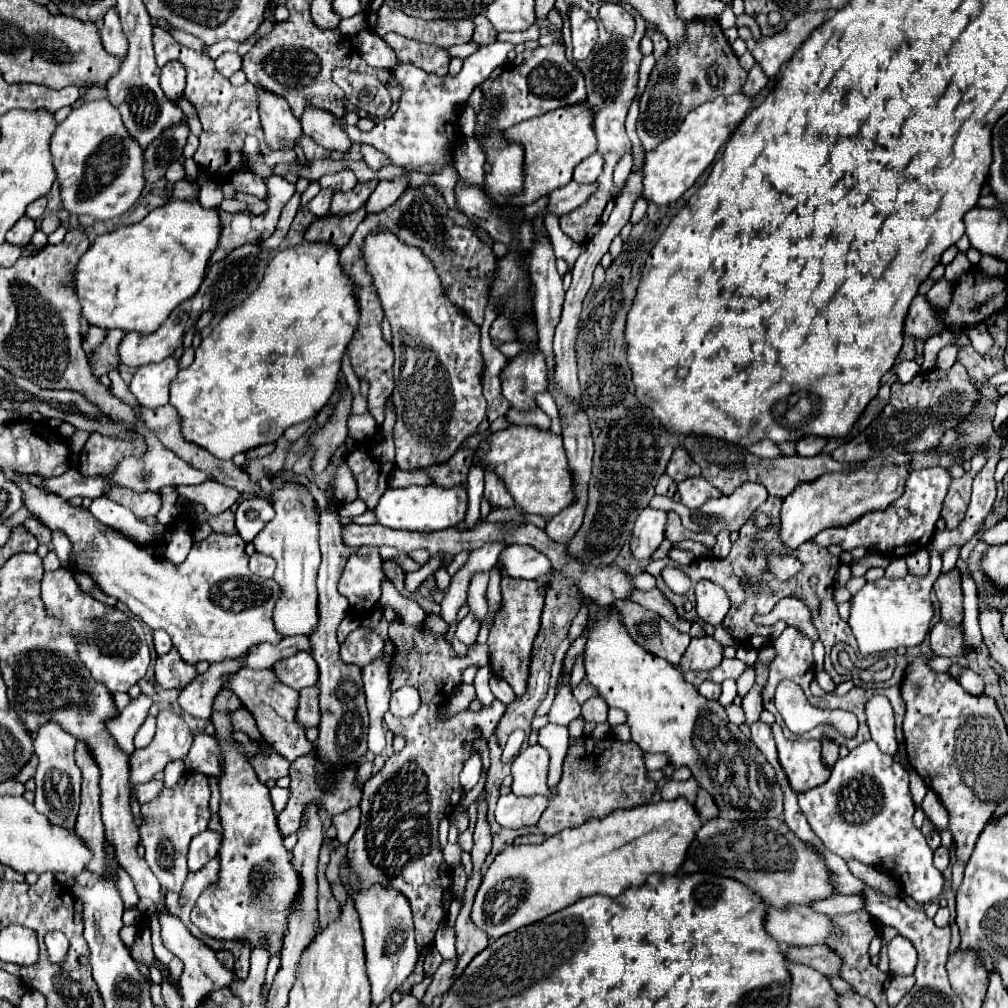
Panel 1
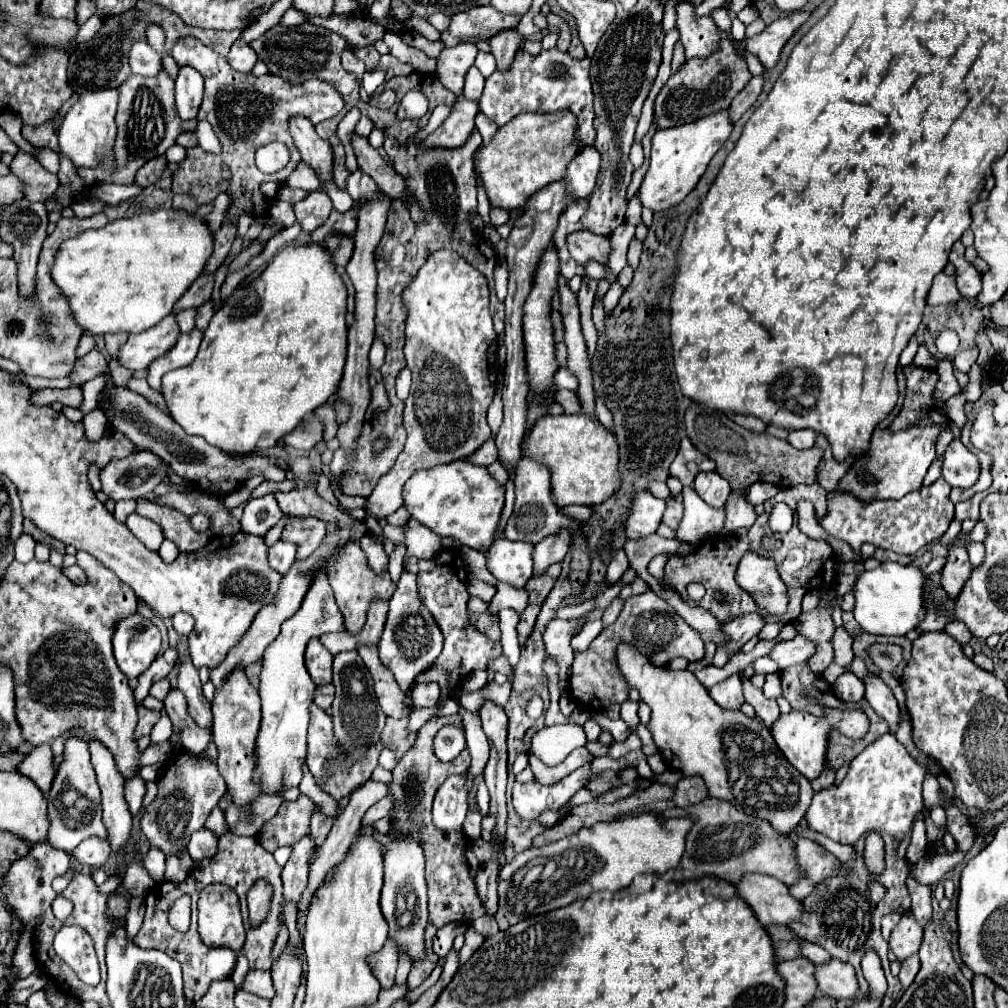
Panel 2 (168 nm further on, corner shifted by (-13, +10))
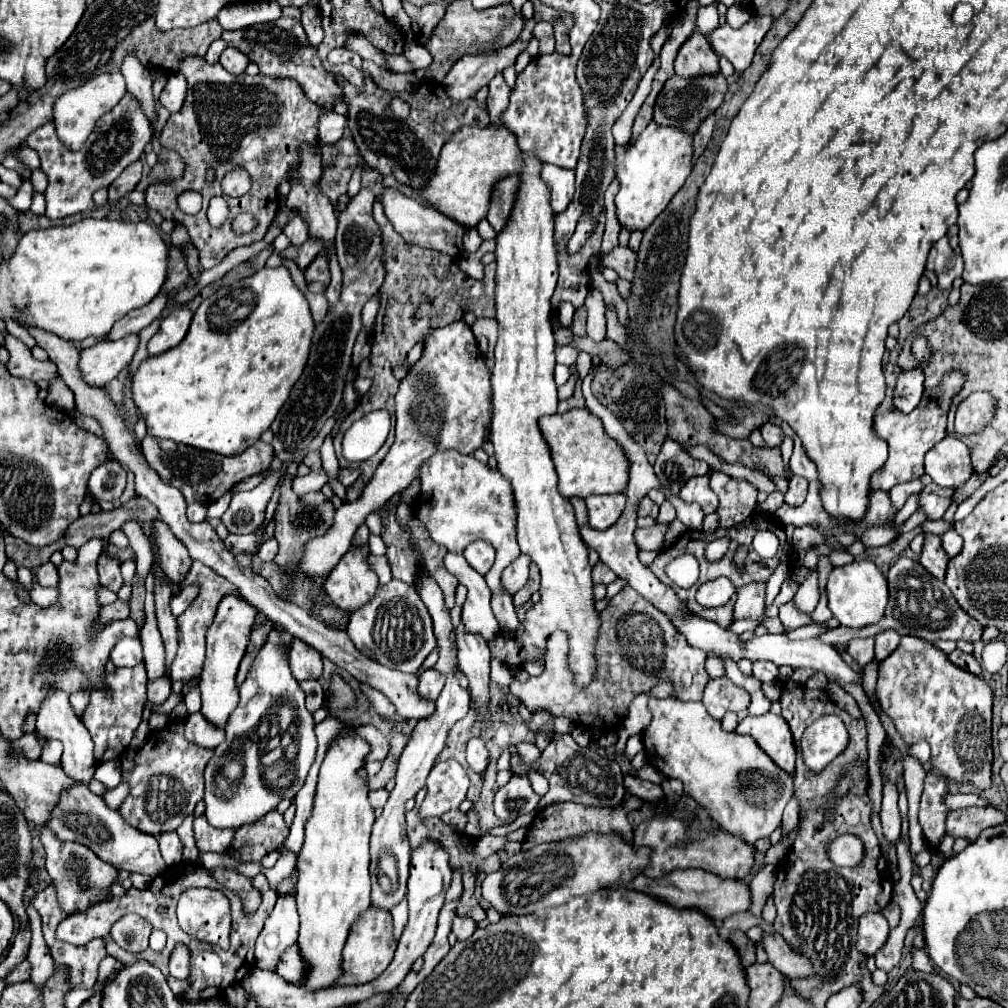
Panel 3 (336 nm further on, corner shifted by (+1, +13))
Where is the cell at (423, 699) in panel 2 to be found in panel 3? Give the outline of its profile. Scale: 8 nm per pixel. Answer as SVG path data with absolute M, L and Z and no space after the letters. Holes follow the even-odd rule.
M428 669L426 673L422 673L420 677L420 683L418 683L418 693L422 693L422 697L430 699L430 701L436 701L440 691L444 687L444 681L442 681L442 675L434 673L434 669Z

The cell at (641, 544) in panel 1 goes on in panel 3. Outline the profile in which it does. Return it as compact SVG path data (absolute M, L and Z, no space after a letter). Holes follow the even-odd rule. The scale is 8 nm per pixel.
M624 493L616 495L590 495L584 499L586 509L588 509L588 525L594 529L608 529L618 521L622 515L622 509L626 505Z

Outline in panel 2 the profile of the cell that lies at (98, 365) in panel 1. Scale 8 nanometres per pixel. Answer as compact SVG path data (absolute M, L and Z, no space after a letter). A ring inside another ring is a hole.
M94 348L76 362L74 372L70 374L70 378L74 380L74 384L82 386L84 382L88 382L88 380L96 378L98 374L102 374L106 368L108 368L108 360L102 356L102 350Z

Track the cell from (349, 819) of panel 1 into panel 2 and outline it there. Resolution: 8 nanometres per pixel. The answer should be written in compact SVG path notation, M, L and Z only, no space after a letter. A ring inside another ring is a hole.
M382 798L380 802L376 802L366 814L364 814L364 818L362 818L362 826L370 826L370 824L374 824L376 820L380 820L380 818L384 818L386 814L388 814L388 808L392 808L392 798Z

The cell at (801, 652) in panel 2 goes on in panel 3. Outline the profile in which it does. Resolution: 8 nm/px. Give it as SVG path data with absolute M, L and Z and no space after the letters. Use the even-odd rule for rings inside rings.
M900 557L896 563L892 563L888 571L888 605L886 605L884 617L878 623L862 627L862 629L836 627L824 633L820 639L826 641L828 645L848 643L856 637L874 637L876 633L882 633L884 629L894 629L900 635L914 635L928 643L934 643L940 639L952 639L952 641L964 639L964 641L974 643L982 639L982 631L984 631L984 627L974 617L970 617L968 613L960 609L954 595L946 587L946 583L926 573L926 569L910 557Z

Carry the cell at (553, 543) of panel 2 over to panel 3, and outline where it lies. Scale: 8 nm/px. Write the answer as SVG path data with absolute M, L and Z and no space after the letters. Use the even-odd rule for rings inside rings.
M520 555L518 561L514 561L514 565L508 565L502 573L502 589L508 595L514 595L518 589L522 589L528 581L528 565L530 559L526 555Z

